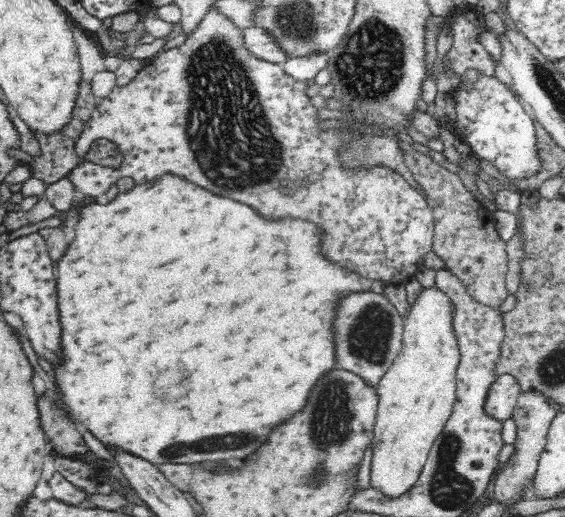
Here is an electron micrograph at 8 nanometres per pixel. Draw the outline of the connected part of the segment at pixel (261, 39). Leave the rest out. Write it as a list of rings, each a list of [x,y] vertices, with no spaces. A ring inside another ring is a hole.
[[[261,26],[243,30],[243,36],[245,36],[245,46],[259,59],[283,65],[289,58],[287,52],[283,50],[283,46],[269,34],[269,30],[265,30]]]

